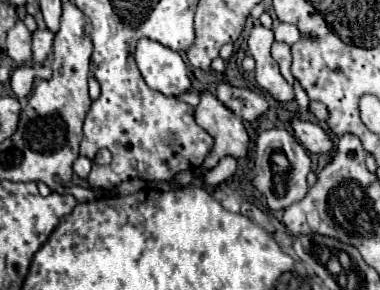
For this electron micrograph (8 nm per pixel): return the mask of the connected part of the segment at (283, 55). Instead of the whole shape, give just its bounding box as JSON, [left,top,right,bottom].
[272,43,294,83]

